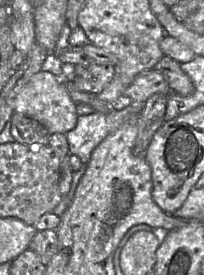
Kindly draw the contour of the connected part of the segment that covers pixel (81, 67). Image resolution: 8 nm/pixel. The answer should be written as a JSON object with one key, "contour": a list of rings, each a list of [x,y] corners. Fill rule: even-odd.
{"contour":[[[84,58],[75,65],[75,77],[72,82],[81,91],[99,94],[114,76],[114,65],[99,64],[93,59]]]}

